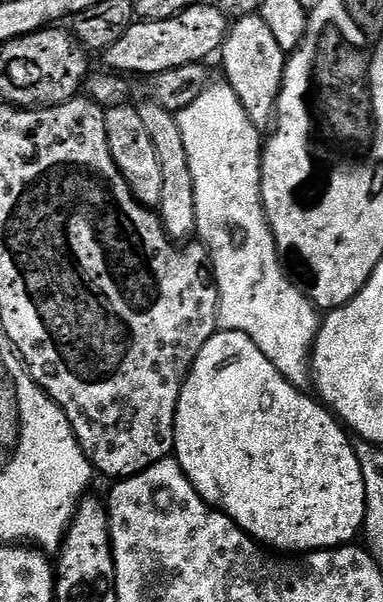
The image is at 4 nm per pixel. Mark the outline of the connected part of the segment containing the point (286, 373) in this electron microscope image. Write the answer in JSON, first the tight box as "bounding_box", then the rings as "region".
{"bounding_box":[176,82,322,389],"region":[[[210,82],[205,91],[199,93],[199,97],[195,97],[195,101],[191,101],[191,105],[187,105],[187,109],[176,112],[177,124],[183,133],[183,149],[187,149],[187,165],[191,165],[191,181],[195,185],[196,234],[199,236],[200,242],[204,243],[205,248],[209,250],[209,261],[213,268],[213,278],[217,281],[217,292],[219,293],[217,321],[226,331],[238,331],[247,337],[251,337],[251,341],[255,341],[255,345],[259,345],[259,349],[263,349],[267,361],[271,361],[271,365],[275,365],[275,369],[279,369],[279,373],[283,373],[283,377],[287,377],[287,381],[291,381],[297,387],[305,389],[311,383],[313,343],[317,340],[317,330],[321,327],[322,316],[319,314],[318,308],[314,307],[313,302],[309,300],[308,294],[287,274],[287,267],[283,262],[283,256],[277,250],[277,242],[271,233],[269,222],[265,216],[265,205],[261,201],[262,132],[253,124],[251,117],[247,117],[243,105],[239,101],[239,97],[235,97],[235,93],[230,89],[228,82],[220,82]]]}

